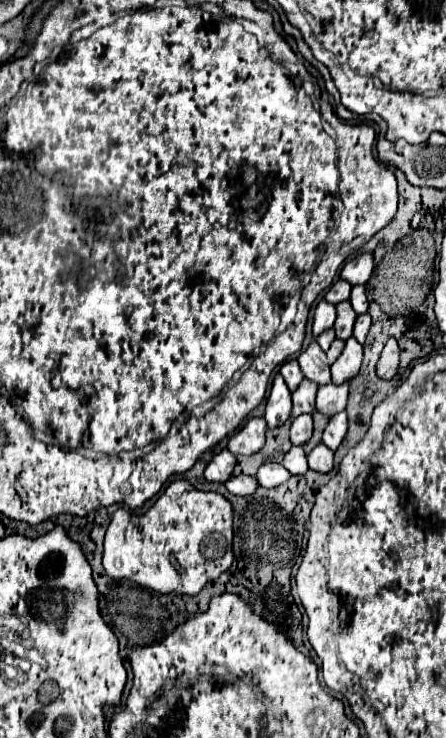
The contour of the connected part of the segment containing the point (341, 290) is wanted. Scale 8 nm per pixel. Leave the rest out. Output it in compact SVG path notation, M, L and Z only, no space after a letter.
M338 279L338 281L330 287L330 291L326 293L324 299L326 299L328 303L332 303L332 305L338 305L338 303L342 303L342 301L346 301L346 299L350 297L350 289L352 289L352 287L350 287L346 281L340 281L340 279Z

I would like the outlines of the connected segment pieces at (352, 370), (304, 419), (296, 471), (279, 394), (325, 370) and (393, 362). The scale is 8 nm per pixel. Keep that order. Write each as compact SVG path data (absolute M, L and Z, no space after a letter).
M348 339L342 355L332 365L332 383L342 385L346 381L352 381L362 365L362 345L356 339Z
M300 415L292 419L290 441L292 445L304 445L312 437L312 415Z
M292 447L286 455L282 465L290 471L290 475L304 475L308 471L308 463L306 463L306 453L302 447Z
M278 373L272 381L270 397L266 401L266 413L264 413L266 427L270 429L280 427L290 417L290 411L292 411L292 393L288 391L282 375Z
M312 341L310 347L298 357L298 363L304 379L320 387L330 383L330 365L326 361L326 353L320 351L320 345L316 345L316 341Z
M388 339L376 365L376 375L380 379L392 379L398 373L398 355L400 355L400 349L396 339Z

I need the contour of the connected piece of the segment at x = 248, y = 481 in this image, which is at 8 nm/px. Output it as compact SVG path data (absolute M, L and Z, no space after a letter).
M248 475L232 477L232 479L228 479L224 485L226 485L228 493L238 495L238 497L248 497L248 495L252 495L254 489L258 487L258 485L256 485L256 479L254 479L254 477L248 477Z

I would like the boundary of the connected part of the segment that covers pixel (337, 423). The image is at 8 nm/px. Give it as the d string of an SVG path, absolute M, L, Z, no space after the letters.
M342 411L342 413L336 413L336 415L330 419L328 427L324 429L322 443L324 443L324 445L328 445L328 449L336 451L336 449L338 449L338 445L340 445L340 443L344 441L344 437L346 437L346 429L348 429L346 413L344 413L344 411Z

